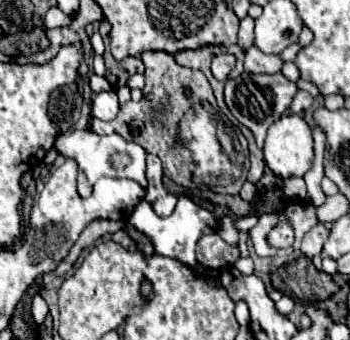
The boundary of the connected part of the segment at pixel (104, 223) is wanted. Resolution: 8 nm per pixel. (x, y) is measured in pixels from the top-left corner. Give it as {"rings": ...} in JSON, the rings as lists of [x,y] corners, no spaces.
{"rings":[[[93,220],[85,230],[83,230],[83,234],[79,236],[79,240],[75,242],[75,246],[69,250],[69,254],[67,254],[67,262],[69,264],[73,264],[77,258],[79,258],[79,254],[89,246],[89,244],[93,244],[97,238],[101,238],[101,236],[105,236],[107,232],[109,234],[115,234],[115,232],[119,232],[119,230],[123,230],[125,228],[125,220]]]}

